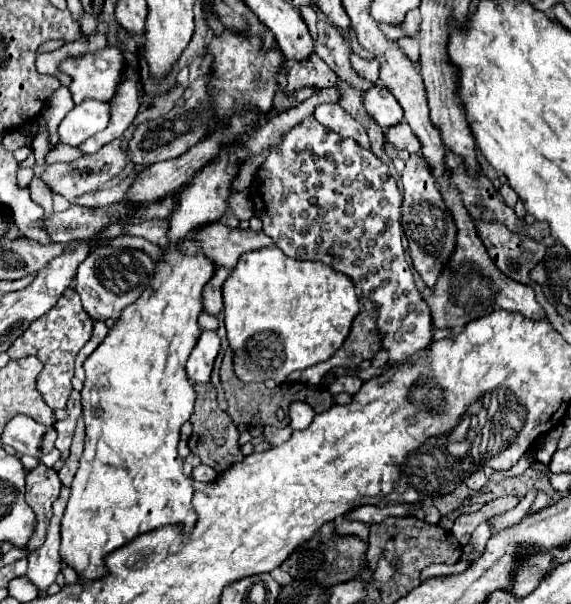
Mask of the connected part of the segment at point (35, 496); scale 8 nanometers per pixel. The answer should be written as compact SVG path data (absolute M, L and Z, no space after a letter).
M39 462L39 466L27 474L27 502L33 508L37 520L33 538L27 546L28 554L45 540L47 526L53 514L53 502L57 500L59 490L61 482L53 468L45 468L45 464Z

